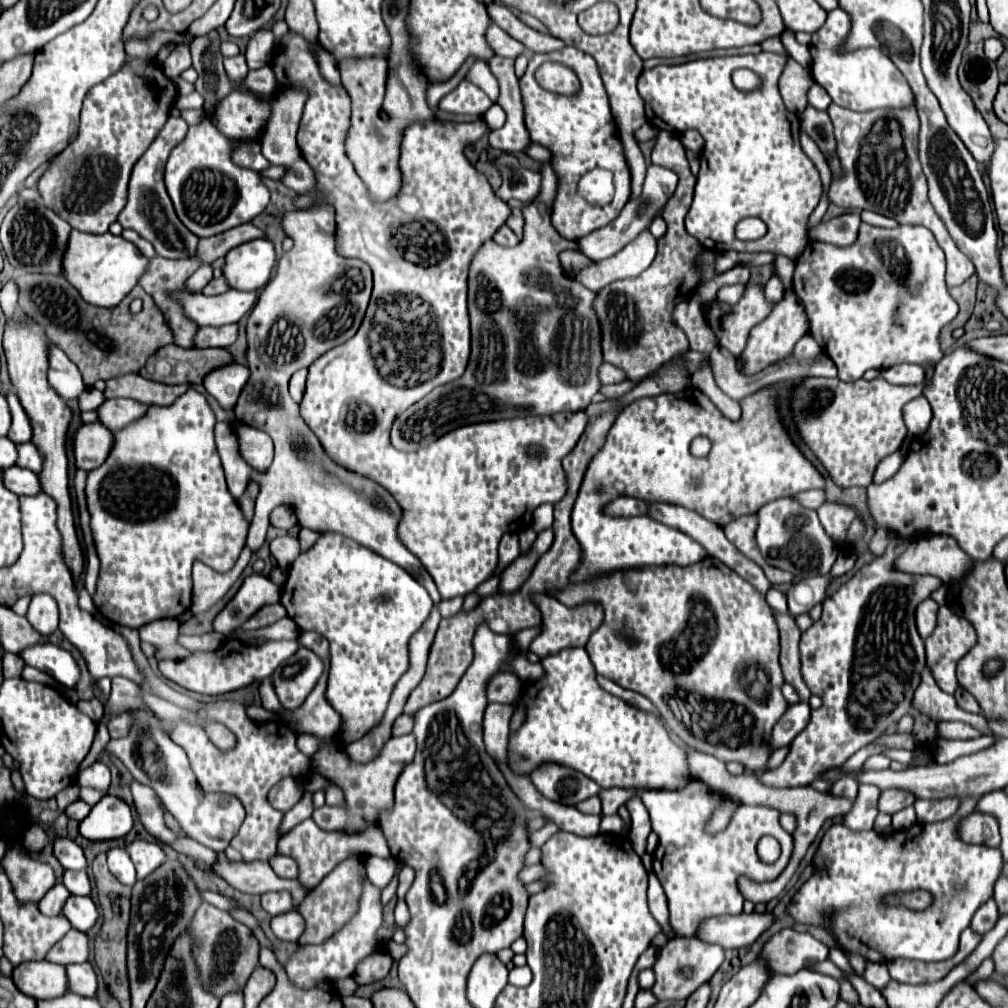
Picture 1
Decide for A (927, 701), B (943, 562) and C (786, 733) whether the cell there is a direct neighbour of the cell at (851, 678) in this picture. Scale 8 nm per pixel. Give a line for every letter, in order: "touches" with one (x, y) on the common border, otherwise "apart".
A: touches (918, 708)
B: touches (913, 574)
C: touches (804, 728)

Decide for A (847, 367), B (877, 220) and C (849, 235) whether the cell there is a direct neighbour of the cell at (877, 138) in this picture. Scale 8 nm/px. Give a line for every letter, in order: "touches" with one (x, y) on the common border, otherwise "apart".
A: touches (937, 244)
B: touches (881, 214)
C: touches (851, 210)

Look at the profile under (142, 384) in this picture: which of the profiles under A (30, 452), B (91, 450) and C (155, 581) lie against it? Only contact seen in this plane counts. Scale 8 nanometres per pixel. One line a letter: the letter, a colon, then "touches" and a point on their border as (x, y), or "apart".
A: apart
B: apart
C: touches (177, 397)

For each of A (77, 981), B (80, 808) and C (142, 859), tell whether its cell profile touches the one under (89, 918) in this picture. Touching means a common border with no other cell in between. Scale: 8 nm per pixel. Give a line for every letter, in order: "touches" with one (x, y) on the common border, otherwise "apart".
A: apart
B: apart
C: apart

